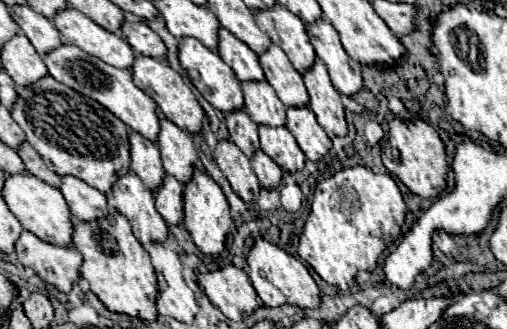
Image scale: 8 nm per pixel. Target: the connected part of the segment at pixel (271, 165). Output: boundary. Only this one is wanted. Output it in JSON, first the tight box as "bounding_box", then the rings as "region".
{"bounding_box":[251,150,283,190],"region":[[[257,150],[255,156],[251,158],[251,164],[253,164],[253,170],[259,178],[259,184],[267,190],[275,190],[279,184],[281,184],[281,178],[283,178],[283,170],[263,152],[263,150]]]}

